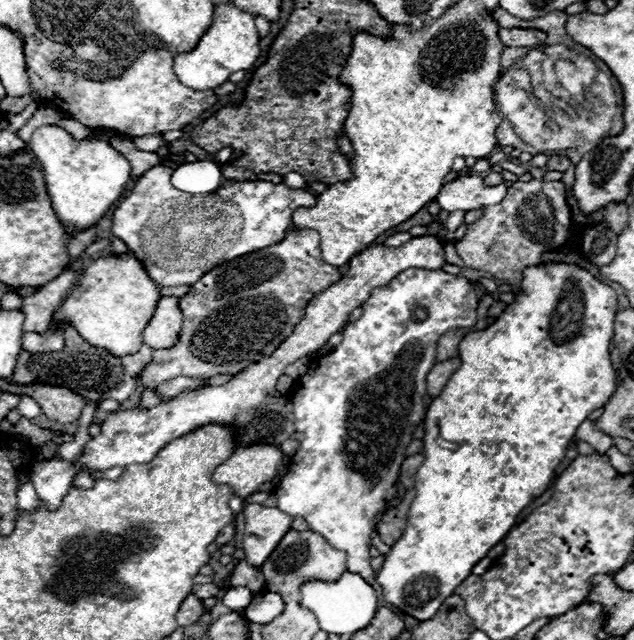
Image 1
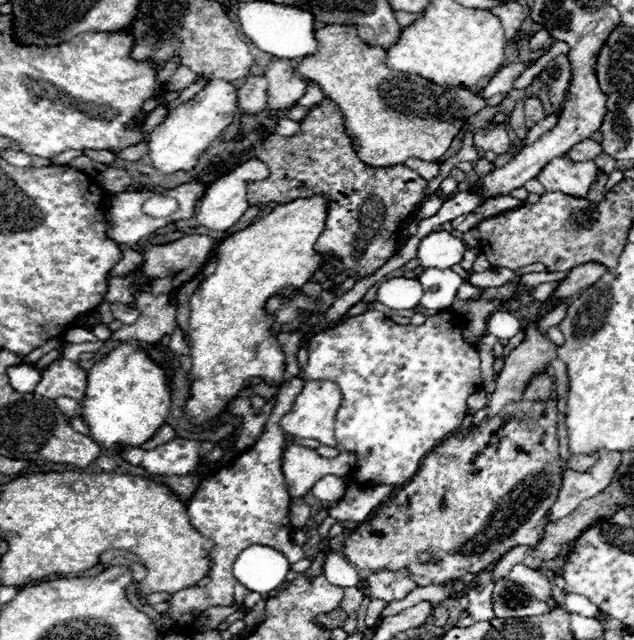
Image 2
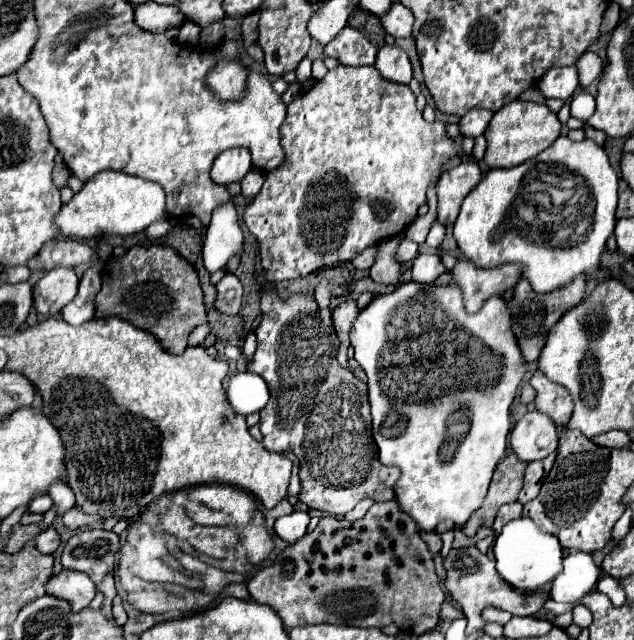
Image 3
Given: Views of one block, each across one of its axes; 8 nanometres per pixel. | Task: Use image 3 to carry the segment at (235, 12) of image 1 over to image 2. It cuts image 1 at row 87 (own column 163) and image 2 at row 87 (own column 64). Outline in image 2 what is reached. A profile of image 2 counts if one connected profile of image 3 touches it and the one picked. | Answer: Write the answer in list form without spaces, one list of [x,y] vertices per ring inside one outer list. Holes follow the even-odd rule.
[[[210,80],[194,98],[176,106],[168,118],[150,132],[148,156],[152,166],[160,172],[192,170],[198,164],[198,156],[208,148],[208,144],[218,138],[228,124],[234,122],[234,110],[238,102],[238,90],[230,82]]]

